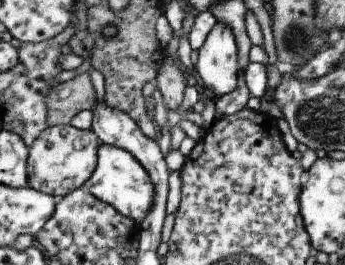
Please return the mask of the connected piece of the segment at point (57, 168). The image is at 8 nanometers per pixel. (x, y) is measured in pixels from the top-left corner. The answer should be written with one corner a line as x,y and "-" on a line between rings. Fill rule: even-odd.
69,123
47,126
35,138
31,147
28,147
28,186
38,192
61,197
80,188
93,173
97,163
97,148
100,145
100,139
91,130
80,130

